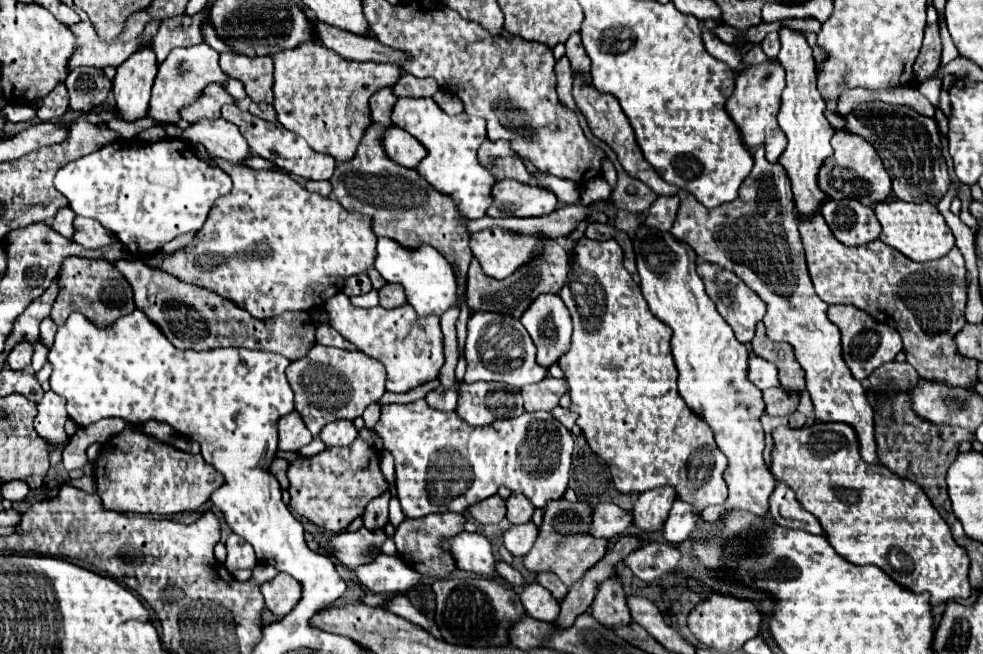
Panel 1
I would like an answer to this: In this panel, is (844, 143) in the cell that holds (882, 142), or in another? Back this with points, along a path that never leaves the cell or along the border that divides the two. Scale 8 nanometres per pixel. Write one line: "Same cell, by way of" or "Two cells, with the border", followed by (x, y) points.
Two cells, with the border (845, 130), (848, 133), (863, 137), (878, 152), (884, 164), (884, 169), (892, 178), (892, 194)

